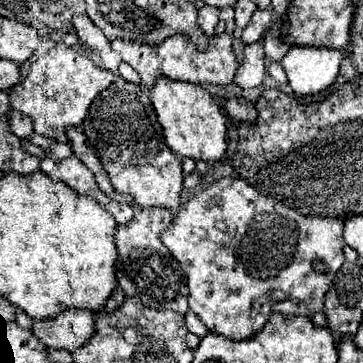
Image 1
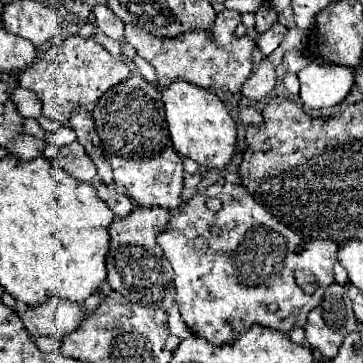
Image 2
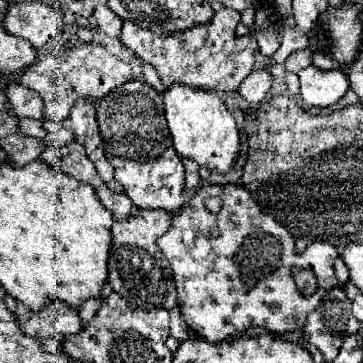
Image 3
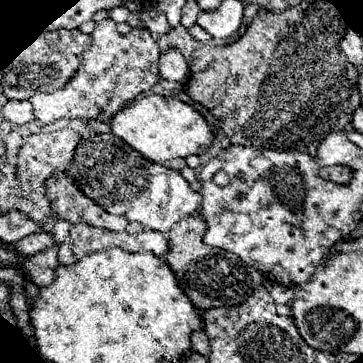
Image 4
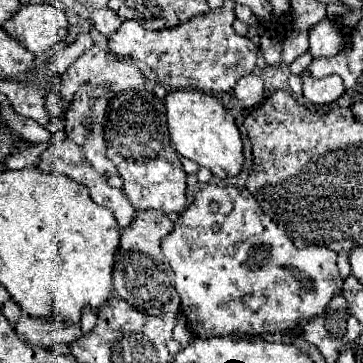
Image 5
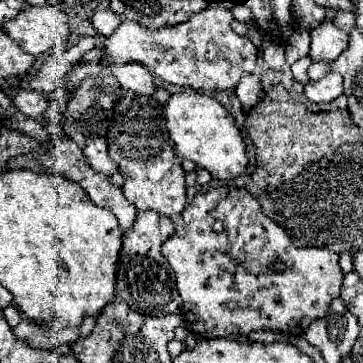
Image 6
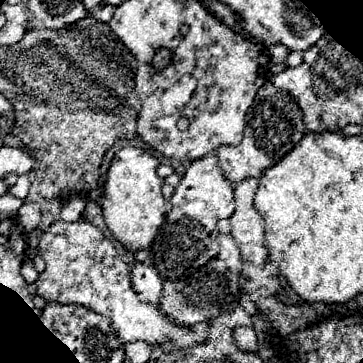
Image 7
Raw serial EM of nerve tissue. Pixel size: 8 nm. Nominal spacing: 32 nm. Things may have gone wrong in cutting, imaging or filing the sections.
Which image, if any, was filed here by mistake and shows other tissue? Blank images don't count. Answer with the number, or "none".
none

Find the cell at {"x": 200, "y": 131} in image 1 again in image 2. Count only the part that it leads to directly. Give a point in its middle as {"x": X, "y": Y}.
{"x": 201, "y": 129}

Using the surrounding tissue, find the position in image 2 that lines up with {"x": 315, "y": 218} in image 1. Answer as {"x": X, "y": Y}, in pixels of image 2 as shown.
{"x": 309, "y": 234}

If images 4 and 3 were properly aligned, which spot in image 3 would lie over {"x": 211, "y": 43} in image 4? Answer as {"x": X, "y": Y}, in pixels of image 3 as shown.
{"x": 296, "y": 98}

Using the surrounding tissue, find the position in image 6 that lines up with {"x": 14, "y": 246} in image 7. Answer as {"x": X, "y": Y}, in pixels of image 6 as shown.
{"x": 268, "y": 24}

